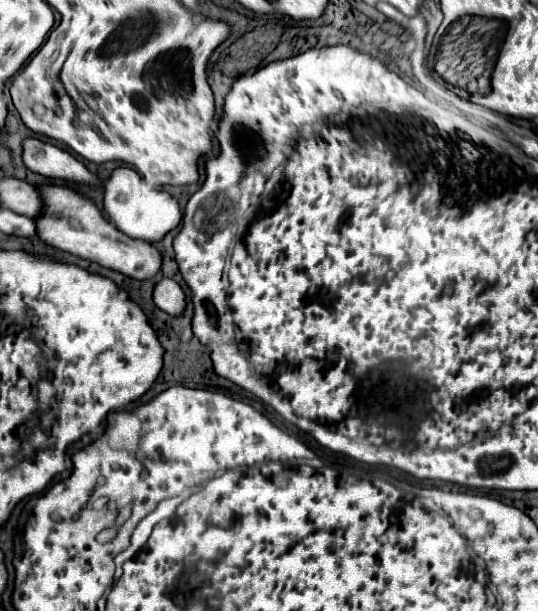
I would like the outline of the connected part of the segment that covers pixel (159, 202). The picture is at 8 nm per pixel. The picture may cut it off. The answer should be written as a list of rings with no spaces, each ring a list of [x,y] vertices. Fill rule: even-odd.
[[[119,167],[105,183],[105,213],[115,223],[119,231],[131,239],[143,239],[157,243],[169,231],[173,231],[181,221],[181,211],[177,201],[163,189],[149,187],[143,177],[131,167]]]

